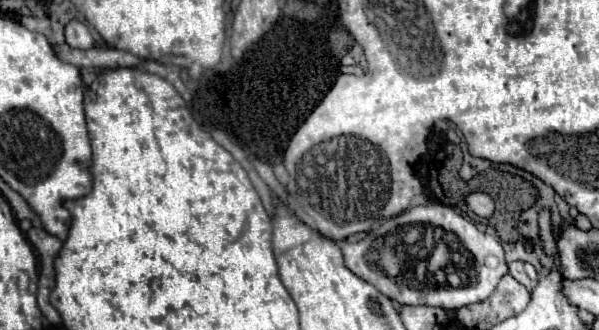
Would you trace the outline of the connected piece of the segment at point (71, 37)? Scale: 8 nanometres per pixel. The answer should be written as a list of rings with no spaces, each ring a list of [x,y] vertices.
[[[71,20],[65,26],[65,42],[71,48],[89,50],[91,44],[93,44],[93,36],[91,36],[91,30],[87,28],[87,24],[83,24],[81,20]]]

